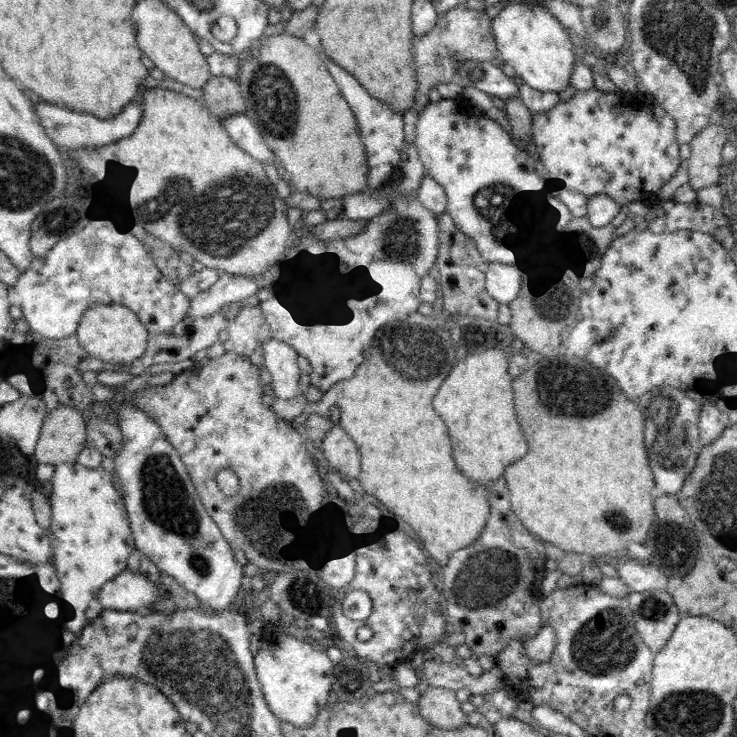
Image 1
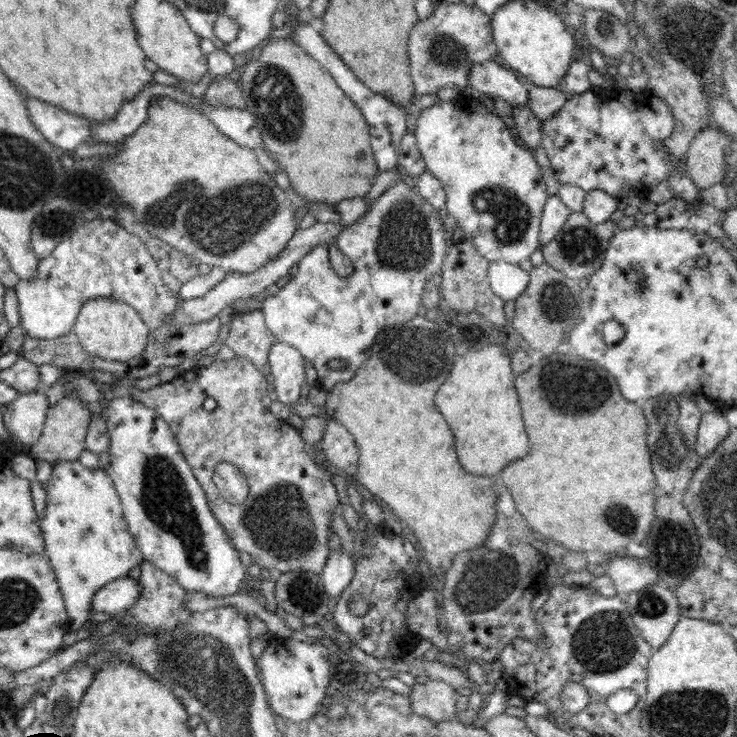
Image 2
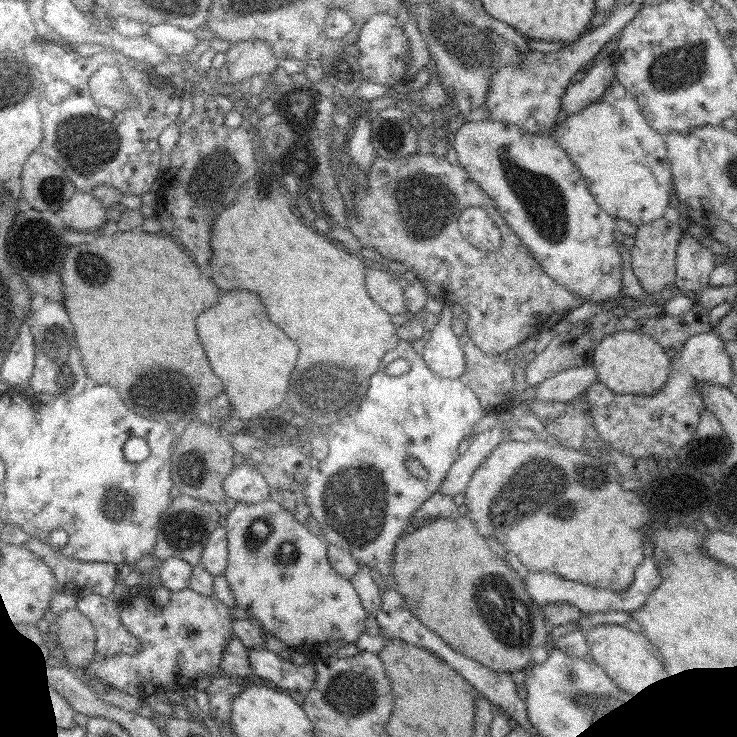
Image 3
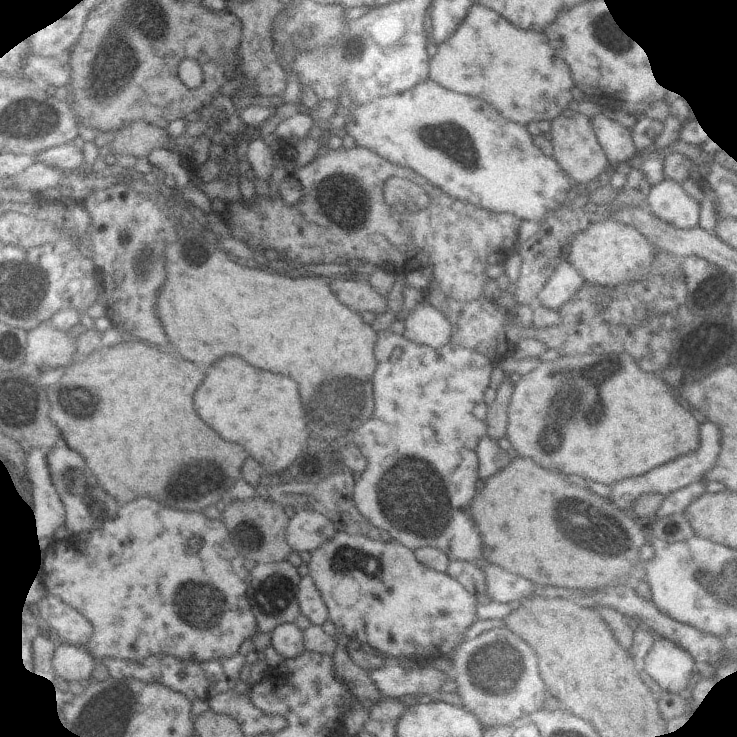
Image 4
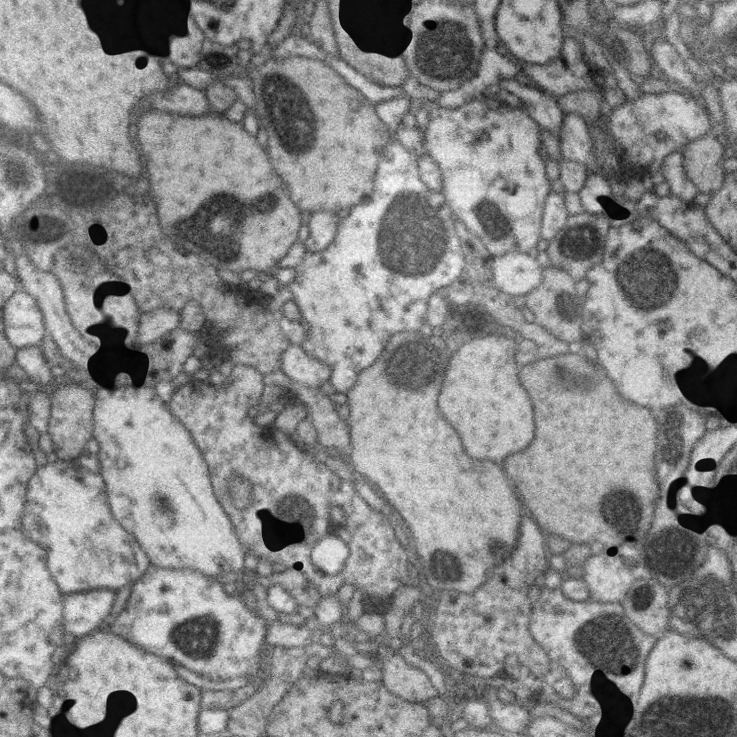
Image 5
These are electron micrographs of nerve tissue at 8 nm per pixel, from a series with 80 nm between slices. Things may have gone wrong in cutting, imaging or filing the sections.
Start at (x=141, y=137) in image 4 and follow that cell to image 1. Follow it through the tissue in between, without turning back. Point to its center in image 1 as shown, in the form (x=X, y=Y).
(x=440, y=706)

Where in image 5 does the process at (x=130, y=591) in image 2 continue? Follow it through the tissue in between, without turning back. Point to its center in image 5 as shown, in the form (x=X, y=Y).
(x=84, y=611)

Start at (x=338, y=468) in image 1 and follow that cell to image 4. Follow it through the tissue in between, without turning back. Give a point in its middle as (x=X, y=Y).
(x=359, y=296)

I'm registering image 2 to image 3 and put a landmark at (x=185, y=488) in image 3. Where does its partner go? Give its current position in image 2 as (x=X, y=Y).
(x=571, y=285)

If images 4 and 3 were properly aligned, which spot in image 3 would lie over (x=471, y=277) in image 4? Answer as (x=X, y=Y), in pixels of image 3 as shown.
(x=500, y=331)

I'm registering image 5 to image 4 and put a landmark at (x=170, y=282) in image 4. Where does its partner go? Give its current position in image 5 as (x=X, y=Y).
(x=476, y=556)

